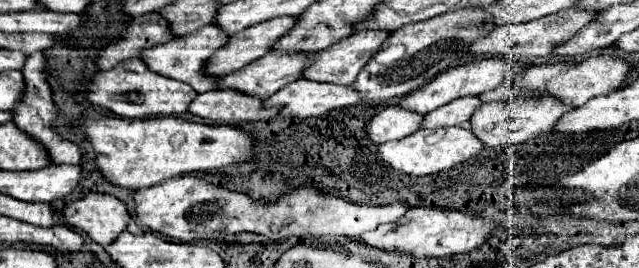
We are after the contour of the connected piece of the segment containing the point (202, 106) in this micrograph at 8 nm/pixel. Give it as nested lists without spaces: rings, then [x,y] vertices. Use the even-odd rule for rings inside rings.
[[[206,91],[190,105],[188,113],[210,119],[222,125],[236,125],[242,121],[268,121],[276,115],[274,109],[262,109],[262,101],[236,91]]]

